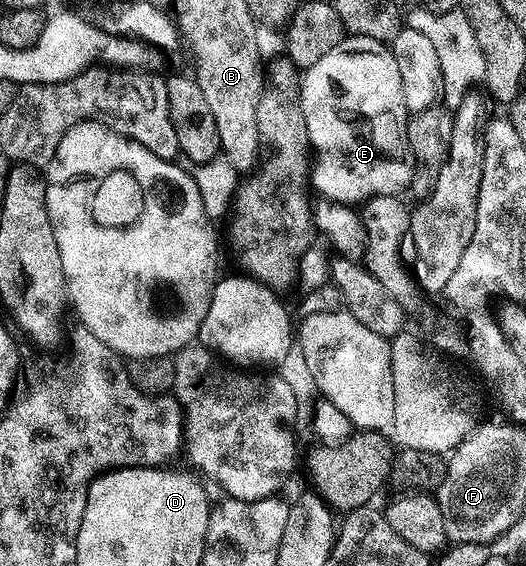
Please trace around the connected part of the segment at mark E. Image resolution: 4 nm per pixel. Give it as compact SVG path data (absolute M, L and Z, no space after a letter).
M347 35L339 47L334 48L328 54L324 54L324 58L320 58L320 62L316 62L312 67L305 69L303 76L306 77L302 80L302 93L297 93L296 99L299 108L302 109L302 117L306 123L305 139L312 150L314 147L312 176L314 172L314 188L319 192L317 195L339 203L354 204L371 200L374 196L392 196L401 193L401 188L405 189L409 185L410 176L414 172L414 159L408 146L408 130L406 129L408 113L400 86L399 71L396 70L393 55L388 51L387 45L383 41L373 40L367 36Z

